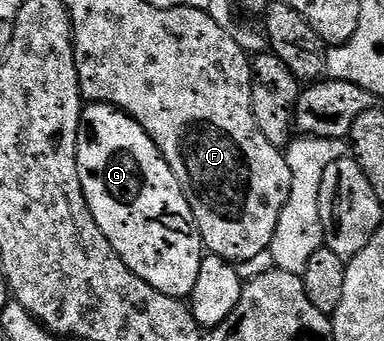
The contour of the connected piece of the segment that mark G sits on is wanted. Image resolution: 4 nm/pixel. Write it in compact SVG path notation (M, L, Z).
M107 103L84 106L77 133L77 173L81 177L81 189L93 213L93 221L97 221L101 233L105 233L121 261L125 261L141 281L153 285L155 291L186 300L197 285L205 256L203 238L199 236L187 194L181 189L177 177L173 177L173 169L169 169L165 157L161 157L157 145L153 145L149 133L145 133L133 117Z

